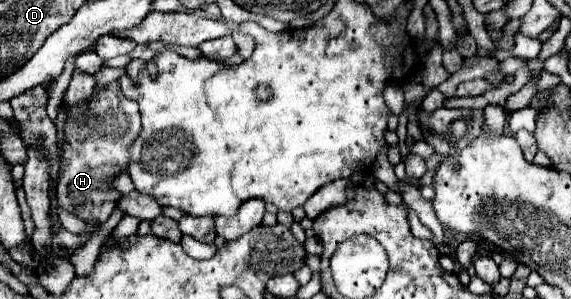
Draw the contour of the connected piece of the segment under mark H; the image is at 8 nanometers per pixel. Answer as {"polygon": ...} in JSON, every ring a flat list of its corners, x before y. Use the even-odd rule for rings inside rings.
{"polygon":[[117,82,107,84,105,88,97,88,91,102,89,102,89,112,85,118,85,124,79,128,73,128,67,120,65,126,65,166,59,172,59,182,57,182,57,200,63,210,75,214,77,218,89,222,89,220,107,220,109,214,115,208,115,200,121,196,117,190,113,190,107,182,119,172,127,168,129,162,129,146,131,142,139,136,141,132,141,120,139,120,139,108,137,102,127,100,121,94,121,88]]}

